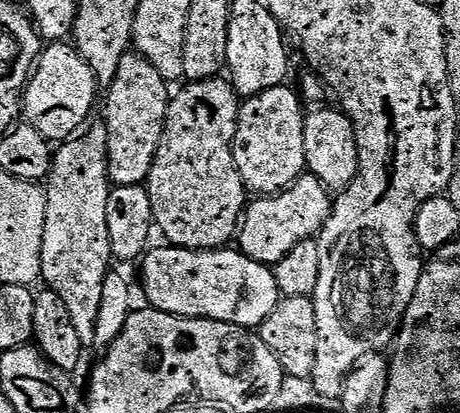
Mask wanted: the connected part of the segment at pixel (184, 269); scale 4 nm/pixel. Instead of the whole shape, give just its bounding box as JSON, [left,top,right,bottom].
[141,246,281,329]

